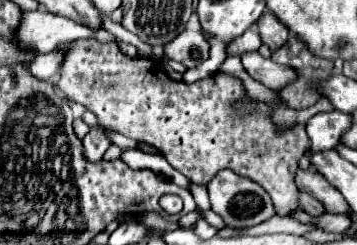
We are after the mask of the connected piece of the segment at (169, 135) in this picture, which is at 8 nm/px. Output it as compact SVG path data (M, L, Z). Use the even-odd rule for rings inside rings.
M77 39L69 43L61 43L65 49L65 61L61 61L61 69L57 71L55 87L75 103L81 103L85 109L93 111L99 125L111 131L117 131L129 139L139 143L147 143L155 147L173 169L181 171L189 181L197 185L207 185L207 181L219 169L231 169L237 175L249 177L259 183L275 205L275 215L279 217L293 217L299 211L299 189L295 187L295 169L299 167L299 159L309 147L309 137L305 133L305 125L297 123L289 129L281 129L271 119L271 105L259 99L253 99L243 81L239 77L227 73L215 73L213 77L205 77L195 83L185 81L171 81L159 61L143 59L143 57L129 57L121 53L117 43L99 43L95 39ZM241 101L251 101L253 111L237 111L235 105Z

